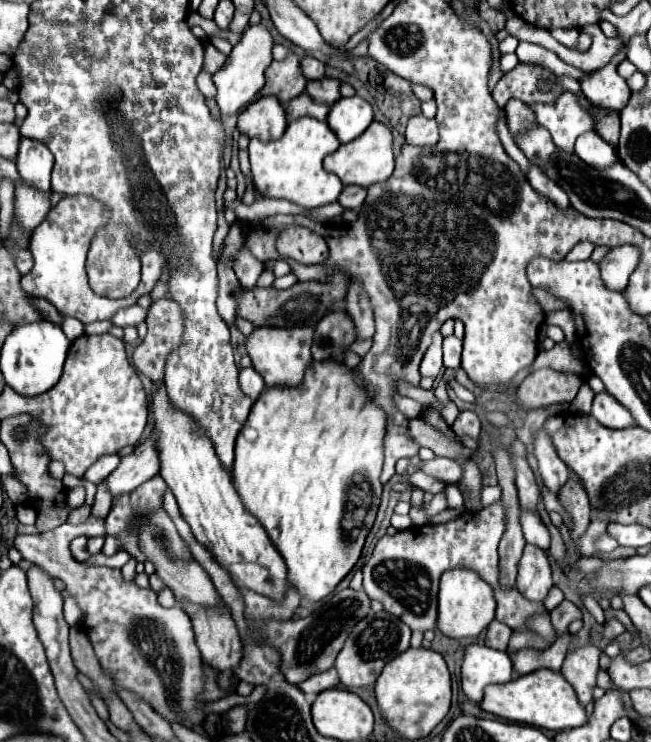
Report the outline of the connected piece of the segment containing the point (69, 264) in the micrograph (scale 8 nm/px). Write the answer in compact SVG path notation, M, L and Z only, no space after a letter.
M63 197L47 217L37 225L37 229L31 235L29 241L29 251L33 253L33 269L21 277L21 287L25 293L31 297L43 297L51 301L59 313L69 315L79 319L81 323L91 323L99 319L111 319L111 315L117 309L135 305L141 295L149 295L153 285L157 283L161 269L165 265L165 257L159 251L149 249L149 245L139 243L139 255L142 263L141 283L139 287L125 299L107 299L99 297L91 291L87 283L87 273L85 273L85 257L89 251L89 243L97 231L97 227L105 221L107 211L99 201L93 201L93 197Z

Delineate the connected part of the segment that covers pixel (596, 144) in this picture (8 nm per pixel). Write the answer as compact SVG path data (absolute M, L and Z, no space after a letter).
M587 131L587 133L583 133L583 135L577 137L575 153L587 165L597 167L597 169L605 169L613 161L617 161L617 151L609 143L605 143L595 131Z

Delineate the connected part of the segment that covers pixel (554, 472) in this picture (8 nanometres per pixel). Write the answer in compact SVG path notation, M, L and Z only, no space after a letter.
M543 429L537 433L537 439L535 439L535 457L539 461L539 471L541 471L545 487L555 497L559 497L561 487L569 479L569 471L567 471L567 465L557 457L557 453L549 441L549 435Z

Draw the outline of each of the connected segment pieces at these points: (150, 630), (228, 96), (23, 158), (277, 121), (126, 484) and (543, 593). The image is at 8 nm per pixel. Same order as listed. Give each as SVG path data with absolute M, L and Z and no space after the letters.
M89 517L83 525L63 523L47 533L17 535L13 547L21 553L23 559L41 565L53 577L65 581L67 591L77 599L77 603L85 615L83 625L89 625L89 627L85 627L85 631L93 643L93 649L95 649L95 655L97 655L101 667L109 669L119 685L125 685L125 689L133 689L139 697L145 697L145 701L149 701L153 705L153 709L157 709L157 713L161 713L169 721L173 721L175 717L185 717L185 719L191 719L197 725L201 725L203 711L199 711L195 707L195 703L197 703L195 697L201 693L201 687L203 687L201 657L199 657L199 649L195 645L195 635L193 635L191 621L189 621L187 613L179 605L175 605L173 609L161 607L157 603L157 595L153 589L141 589L135 583L125 583L119 569L85 567L79 561L75 561L69 551L69 543L75 539L75 535L85 535L85 537L105 535L103 521Z
M259 23L259 25L249 25L241 37L241 41L233 47L231 55L227 57L225 65L213 75L213 83L217 87L215 101L219 105L219 111L223 117L239 113L243 107L247 107L255 95L261 91L265 77L263 71L269 67L271 59L271 47L273 47L273 37L269 31Z
M21 139L17 155L17 171L21 181L37 191L51 191L51 171L53 171L53 153L39 141Z
M275 95L253 101L237 121L237 127L247 137L261 137L263 141L277 139L287 129L287 115Z
M155 433L139 443L135 451L121 459L119 467L105 479L105 485L111 497L119 497L123 493L135 491L141 483L149 481L159 473L159 457L155 447Z
M527 545L523 557L519 561L519 575L517 575L517 589L529 601L543 603L553 587L551 581L551 567L547 555L537 545Z

